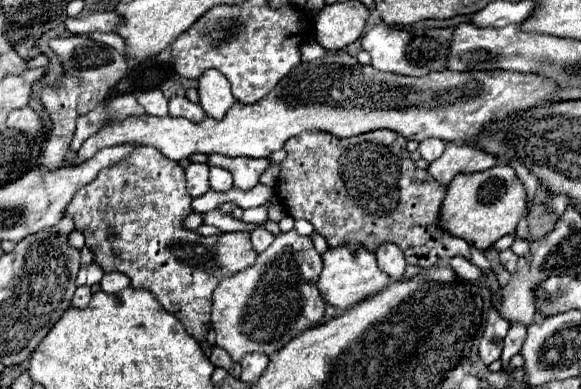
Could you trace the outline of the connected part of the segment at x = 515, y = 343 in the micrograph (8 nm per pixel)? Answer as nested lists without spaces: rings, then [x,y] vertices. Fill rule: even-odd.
[[[512,324],[510,330],[508,330],[508,336],[504,340],[504,352],[502,352],[502,358],[500,358],[502,360],[502,368],[506,368],[510,358],[520,352],[524,340],[526,340],[526,326]]]

